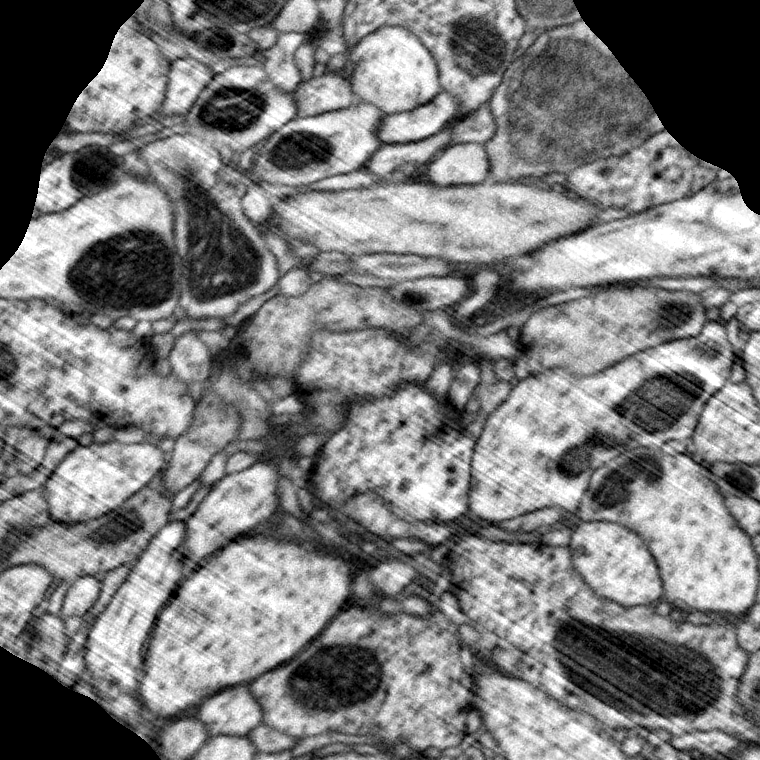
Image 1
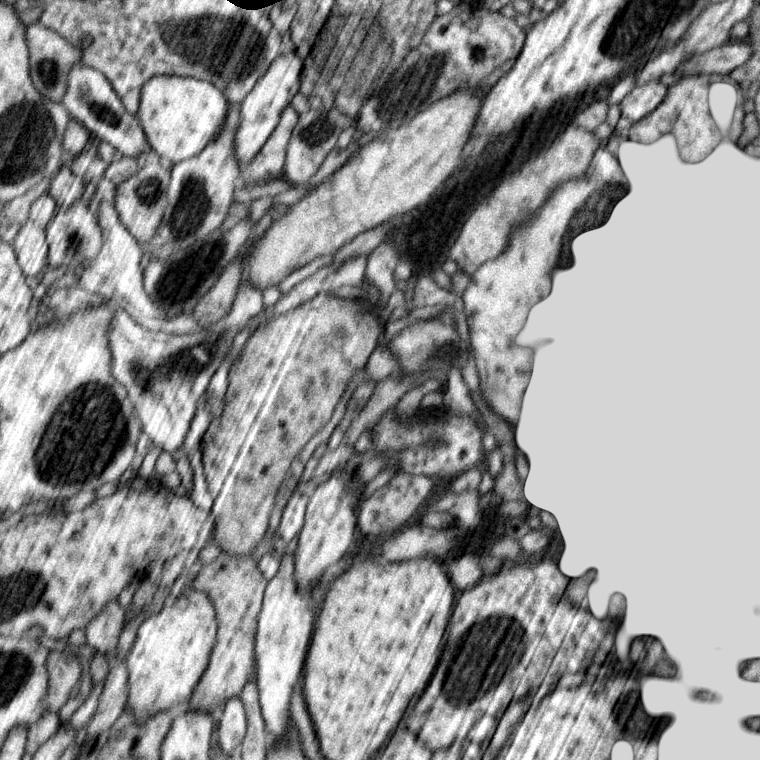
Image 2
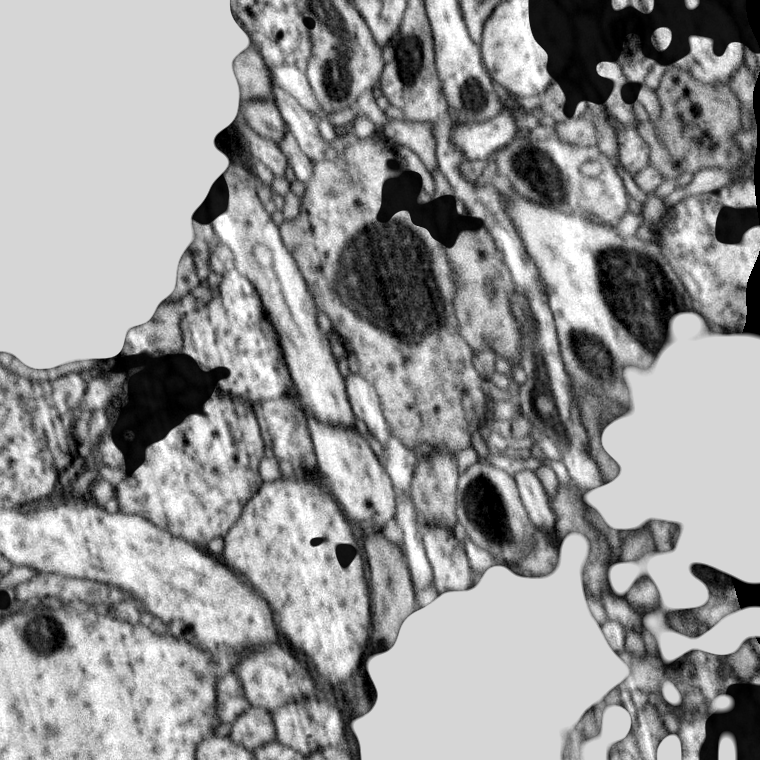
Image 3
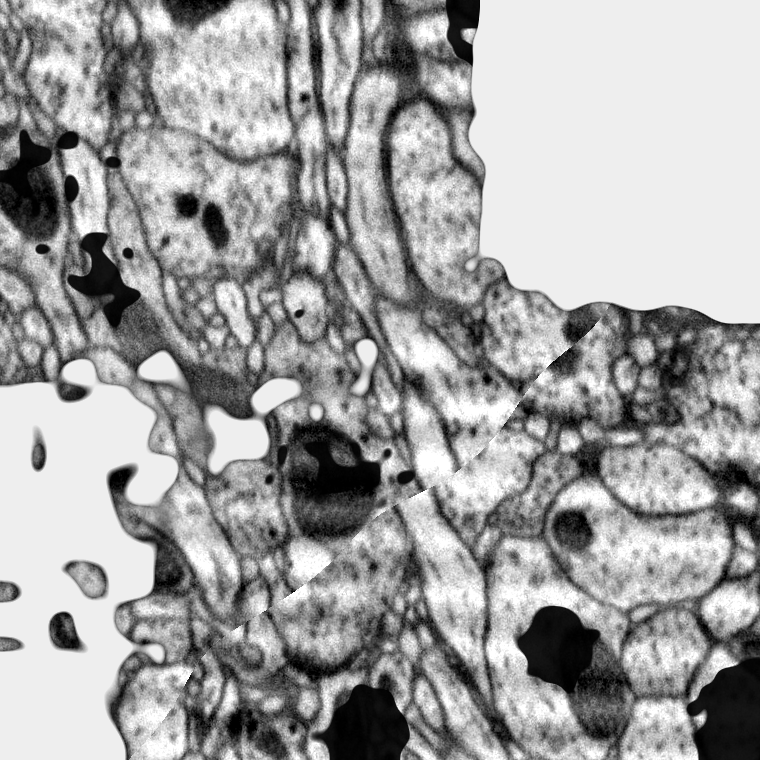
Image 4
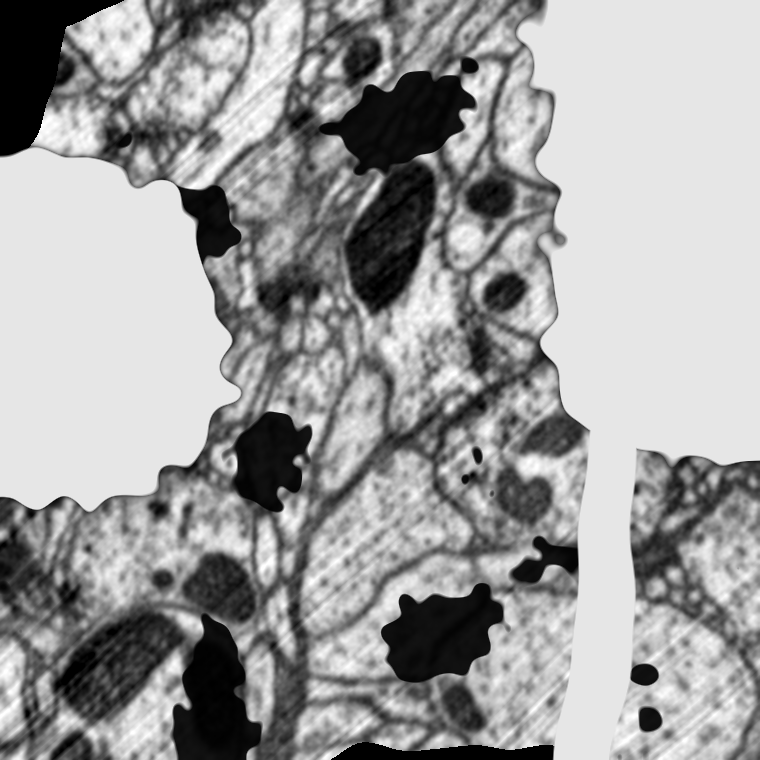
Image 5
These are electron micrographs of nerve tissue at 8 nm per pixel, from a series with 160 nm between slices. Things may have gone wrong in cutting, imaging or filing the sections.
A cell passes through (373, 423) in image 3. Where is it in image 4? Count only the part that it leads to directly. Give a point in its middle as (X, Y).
(389, 401)

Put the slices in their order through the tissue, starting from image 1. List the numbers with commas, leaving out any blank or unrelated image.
1, 2, 3, 4, 5

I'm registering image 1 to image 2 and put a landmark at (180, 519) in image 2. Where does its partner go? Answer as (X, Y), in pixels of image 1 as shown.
(156, 388)

